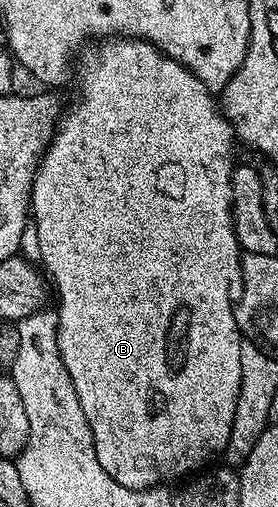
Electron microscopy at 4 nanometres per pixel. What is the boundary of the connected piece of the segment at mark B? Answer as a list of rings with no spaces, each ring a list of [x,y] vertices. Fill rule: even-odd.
[[[107,37],[100,43],[103,43],[100,47],[88,46],[88,51],[78,56],[79,100],[62,112],[55,134],[35,170],[29,215],[39,242],[38,262],[45,268],[54,294],[55,291],[59,294],[61,361],[69,373],[69,381],[73,381],[77,401],[81,401],[81,413],[89,421],[97,461],[101,461],[117,485],[143,491],[146,487],[174,484],[206,468],[214,455],[226,452],[229,429],[233,429],[233,413],[241,389],[241,332],[235,320],[233,297],[243,292],[243,255],[231,220],[233,132],[227,116],[217,106],[216,96],[193,77],[188,67],[164,55],[153,43],[130,37]]]

